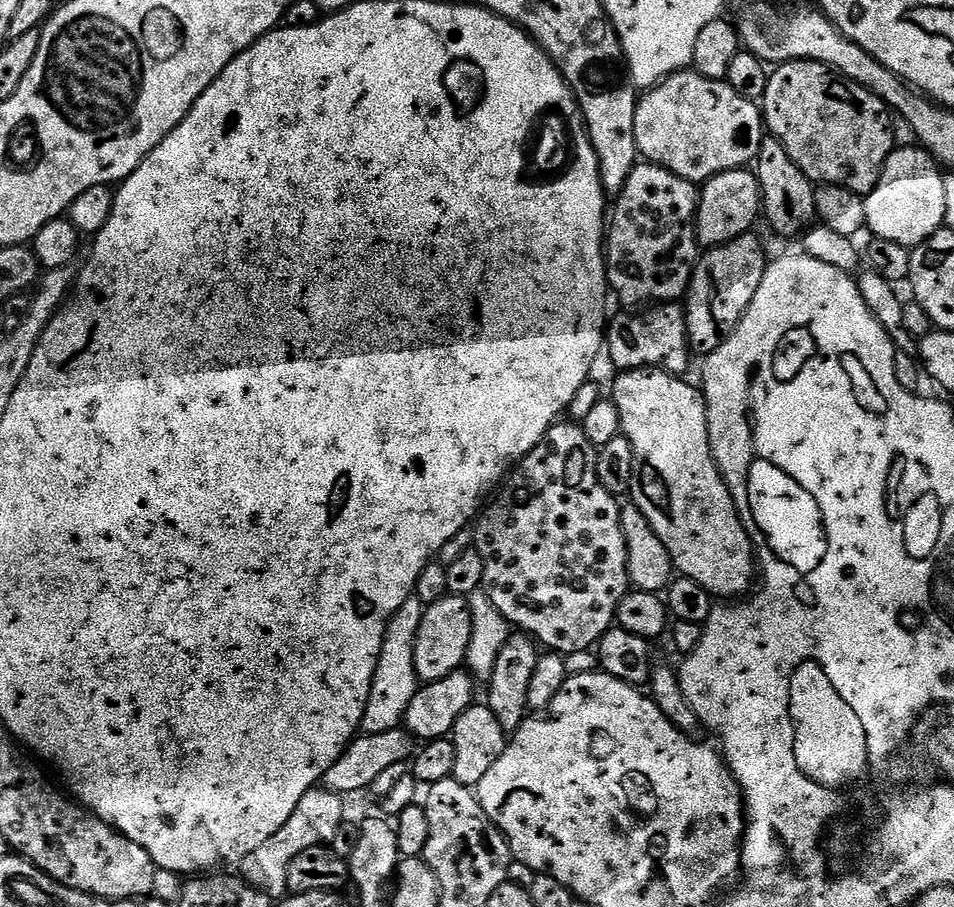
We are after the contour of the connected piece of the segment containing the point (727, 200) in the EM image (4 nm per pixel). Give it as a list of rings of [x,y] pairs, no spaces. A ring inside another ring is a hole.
[[[744,168],[712,177],[699,189],[700,204],[696,208],[696,238],[705,249],[718,248],[739,236],[747,236],[762,216],[760,184],[756,173]]]

